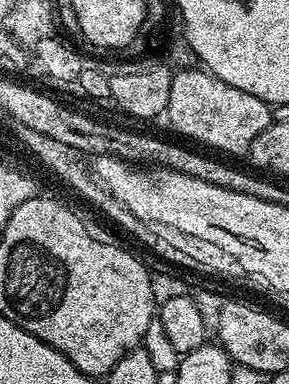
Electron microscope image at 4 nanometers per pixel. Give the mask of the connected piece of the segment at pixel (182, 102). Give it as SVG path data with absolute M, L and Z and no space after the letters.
M182 68L177 73L172 77L172 92L168 94L165 117L170 118L175 132L191 138L186 139L191 143L199 142L194 144L223 155L245 155L256 136L269 128L272 107L270 103L260 100L260 96L232 88L232 84L220 80L205 68Z

